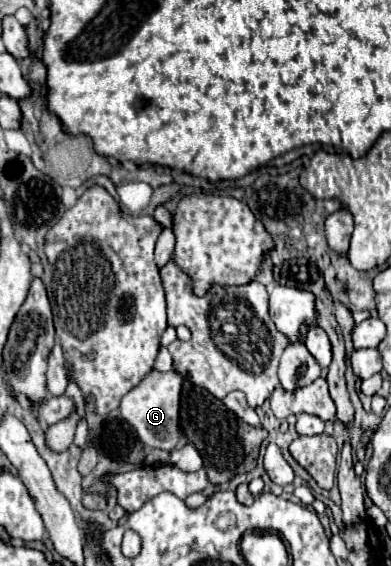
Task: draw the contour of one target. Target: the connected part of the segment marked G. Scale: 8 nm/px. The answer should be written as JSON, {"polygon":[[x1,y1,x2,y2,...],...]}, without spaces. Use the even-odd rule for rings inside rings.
{"polygon":[[150,371,134,389,130,389,122,401,120,401,120,415,124,421,128,421,140,441,150,447,150,449,164,449,172,451,180,439,182,439,182,429,180,429,180,391,182,391,182,377,174,371,168,373,158,373]]}

